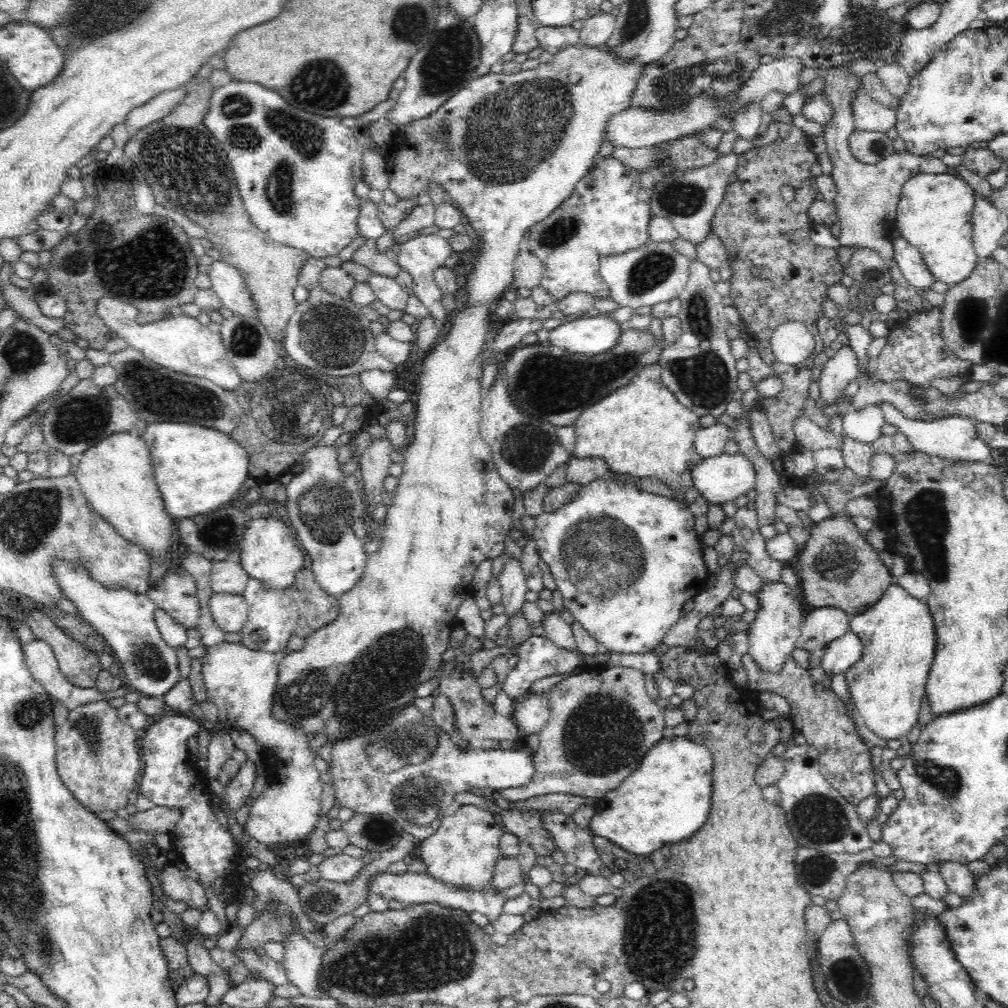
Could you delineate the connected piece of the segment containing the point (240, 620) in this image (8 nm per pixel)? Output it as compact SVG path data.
M212 594L209 610L215 624L224 633L239 633L248 623L249 605L238 594Z

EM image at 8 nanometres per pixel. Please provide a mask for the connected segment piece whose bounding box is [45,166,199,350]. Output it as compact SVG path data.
M105 166L98 170L95 180L95 209L83 228L64 237L51 249L51 259L45 267L48 271L48 284L45 289L64 298L67 306L63 316L66 326L78 338L87 340L91 348L102 350L108 340L116 337L116 333L112 332L97 315L97 302L102 297L116 297L122 302L136 306L136 320L140 324L160 320L172 310L177 311L182 304L194 302L198 290L194 278L198 276L199 264L188 243L188 235L174 220L158 214L141 214L135 208L132 176L128 168L114 168L109 172Z

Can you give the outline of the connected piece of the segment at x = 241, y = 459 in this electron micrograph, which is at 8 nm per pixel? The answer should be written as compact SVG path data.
M156 422L148 424L141 437L151 452L164 509L175 522L232 504L248 486L248 453L228 433L184 422Z

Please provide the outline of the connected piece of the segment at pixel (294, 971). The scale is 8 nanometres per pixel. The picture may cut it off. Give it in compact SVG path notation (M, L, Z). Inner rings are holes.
M292 929L281 942L284 947L284 960L281 962L284 965L289 982L297 986L301 994L312 998L320 998L325 992L318 986L317 976L321 958L325 948L316 947L311 941L308 941L302 933Z

